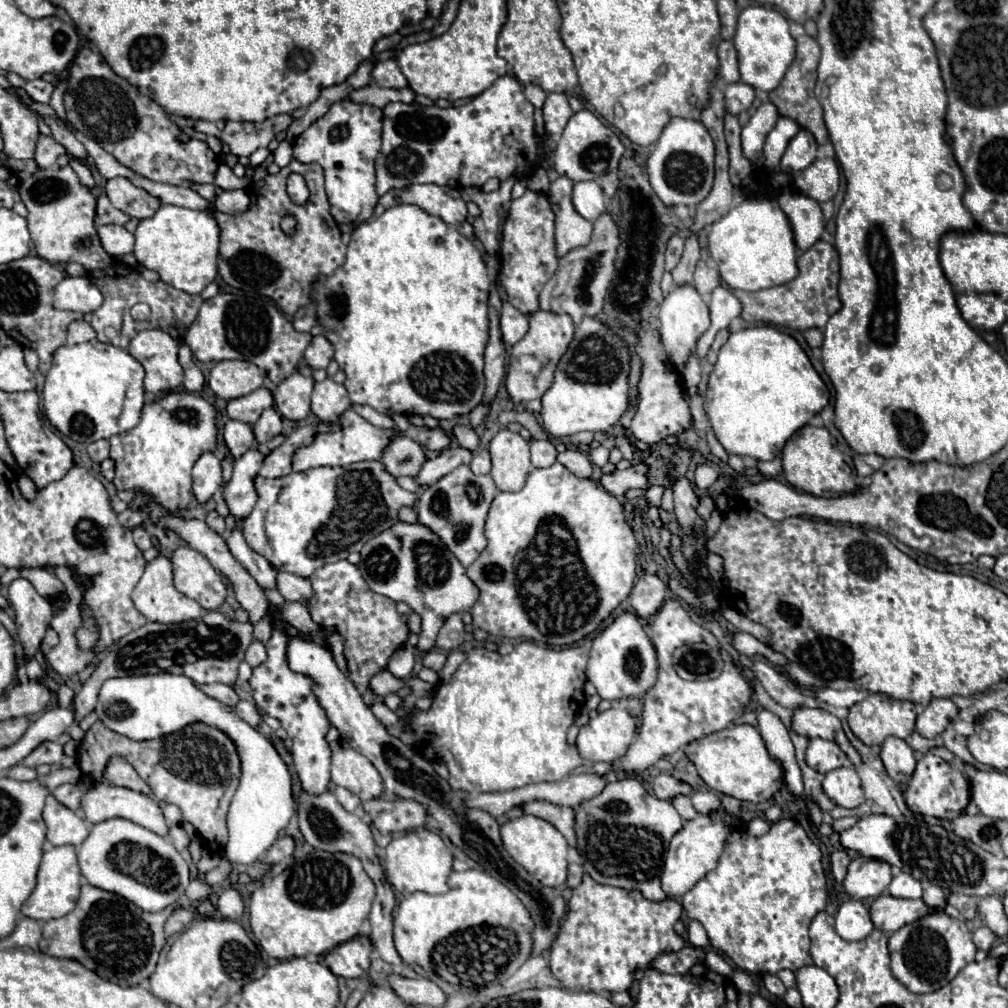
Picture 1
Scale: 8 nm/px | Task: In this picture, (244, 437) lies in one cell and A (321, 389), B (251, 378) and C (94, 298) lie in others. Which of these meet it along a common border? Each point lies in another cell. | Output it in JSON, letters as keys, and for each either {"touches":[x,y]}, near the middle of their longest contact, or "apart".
{"A":"apart","B":"apart","C":"apart"}

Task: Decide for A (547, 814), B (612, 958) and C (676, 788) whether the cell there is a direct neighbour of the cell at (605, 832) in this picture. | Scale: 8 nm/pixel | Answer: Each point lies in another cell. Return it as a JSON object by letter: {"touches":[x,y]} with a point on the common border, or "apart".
{"A":{"touches":[575,830]},"B":{"touches":[624,889]},"C":{"touches":[662,799]}}

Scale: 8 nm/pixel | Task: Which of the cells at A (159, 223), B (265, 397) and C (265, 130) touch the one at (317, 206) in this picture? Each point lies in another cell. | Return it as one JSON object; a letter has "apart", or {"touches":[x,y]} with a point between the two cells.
{"A":{"touches":[218,243]},"B":"apart","C":"apart"}

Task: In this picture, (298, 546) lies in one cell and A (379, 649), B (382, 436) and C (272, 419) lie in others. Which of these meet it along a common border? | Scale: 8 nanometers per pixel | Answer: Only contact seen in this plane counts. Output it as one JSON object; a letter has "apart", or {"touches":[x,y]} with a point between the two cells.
{"A":{"touches":[325,564]},"B":{"touches":[322,466]},"C":"apart"}

